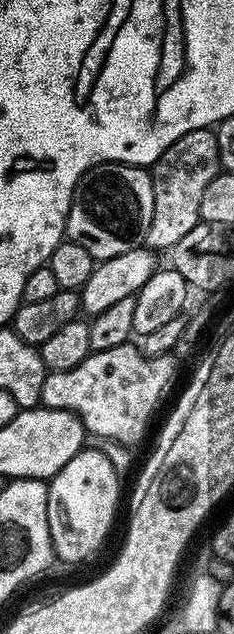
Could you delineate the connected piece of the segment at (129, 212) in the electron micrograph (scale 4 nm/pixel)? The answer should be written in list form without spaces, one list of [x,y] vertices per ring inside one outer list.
[[[104,163],[89,169],[75,185],[75,193],[71,196],[71,206],[67,216],[65,237],[73,243],[81,243],[81,247],[85,247],[85,251],[89,251],[89,255],[93,255],[96,262],[108,261],[117,255],[125,255],[125,251],[140,248],[152,219],[153,183],[150,172],[137,165]]]

